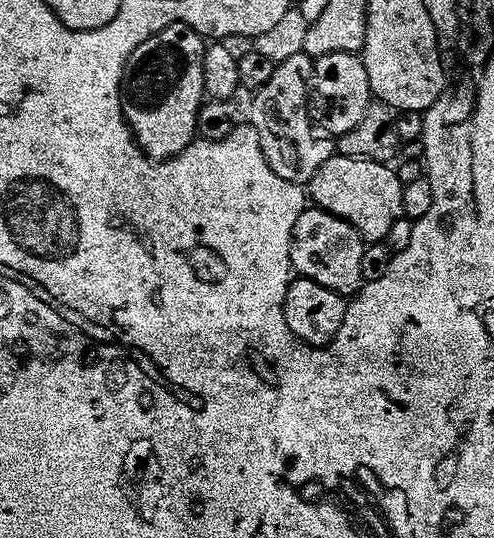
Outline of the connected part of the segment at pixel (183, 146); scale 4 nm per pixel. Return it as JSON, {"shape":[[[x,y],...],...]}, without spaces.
{"shape":[[[176,24],[151,36],[138,50],[128,53],[124,71],[124,87],[120,90],[120,101],[124,107],[124,120],[136,135],[136,141],[147,156],[157,162],[173,160],[182,154],[197,139],[198,114],[206,102],[204,91],[204,50],[206,40],[194,29],[184,24]]]}

